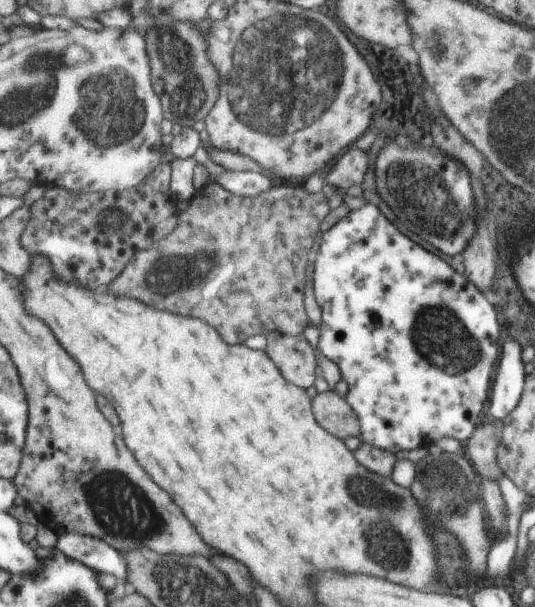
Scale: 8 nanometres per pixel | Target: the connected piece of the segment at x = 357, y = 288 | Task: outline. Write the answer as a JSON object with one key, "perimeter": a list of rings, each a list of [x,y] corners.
{"perimeter":[[[365,204],[359,209],[350,210],[350,213],[337,221],[330,229],[322,232],[320,242],[314,250],[313,267],[313,294],[322,315],[317,327],[318,343],[317,351],[326,359],[336,363],[341,378],[347,383],[345,393],[346,403],[351,407],[355,424],[359,426],[359,439],[361,442],[370,443],[372,447],[378,447],[388,451],[388,453],[398,453],[398,451],[410,451],[415,447],[426,446],[437,439],[452,437],[456,441],[466,443],[478,415],[486,403],[488,391],[490,389],[490,379],[496,369],[498,353],[500,353],[500,327],[496,321],[496,311],[492,305],[482,297],[482,293],[474,287],[474,284],[452,271],[444,261],[436,259],[426,251],[422,245],[414,243],[398,231],[397,226],[392,225],[383,212],[376,205]]]}

